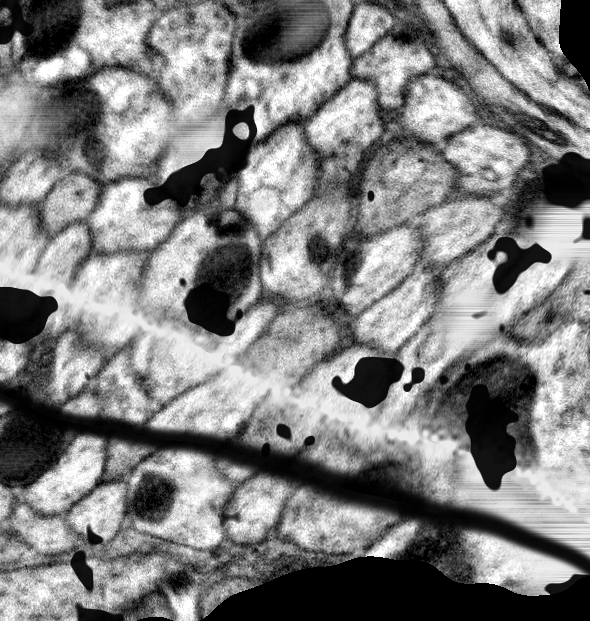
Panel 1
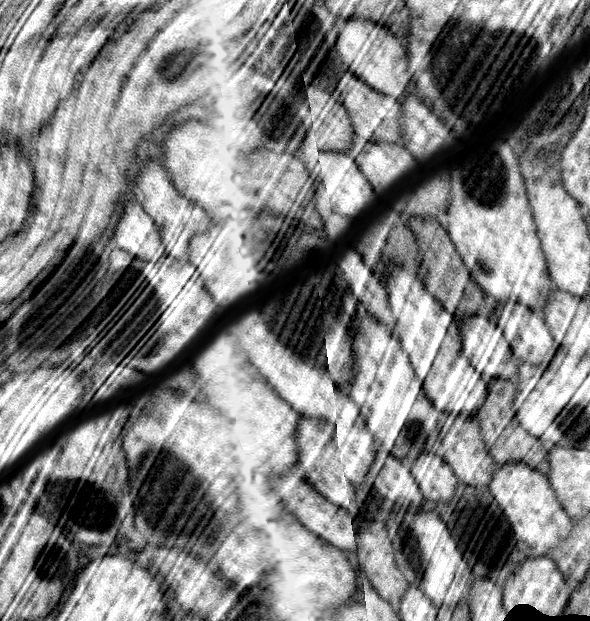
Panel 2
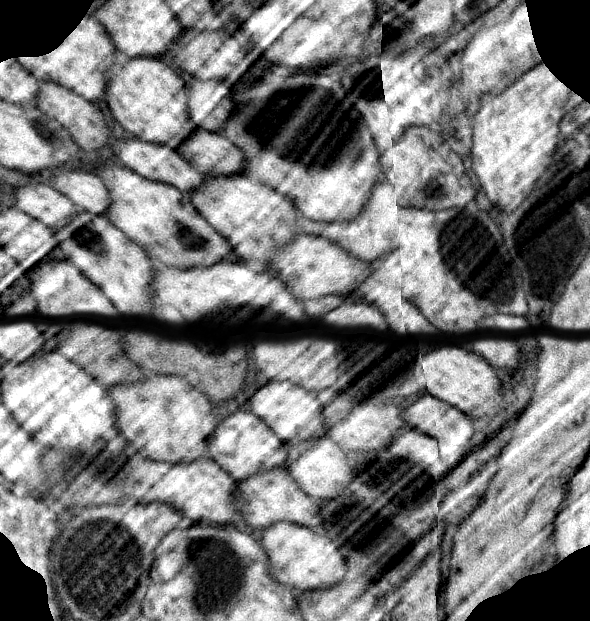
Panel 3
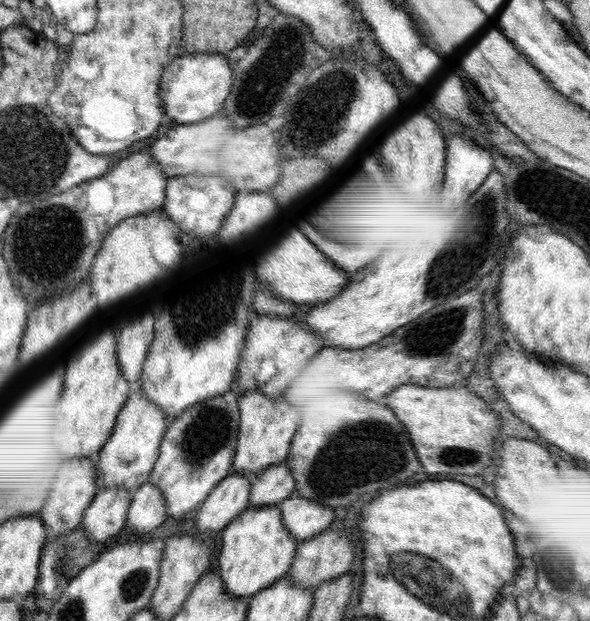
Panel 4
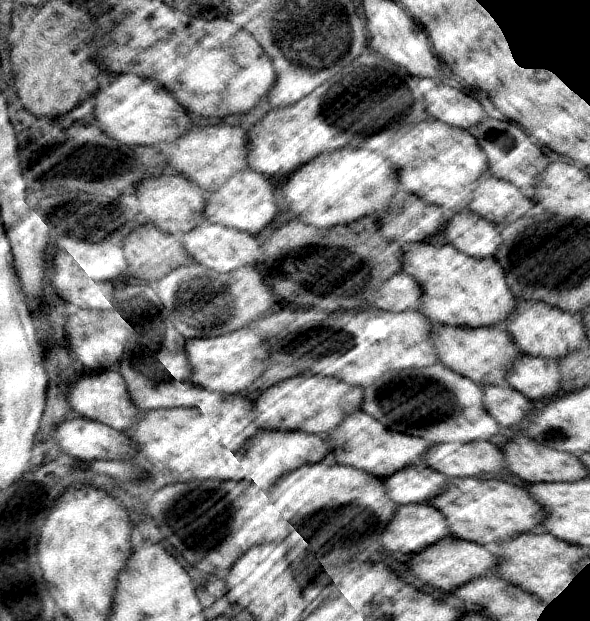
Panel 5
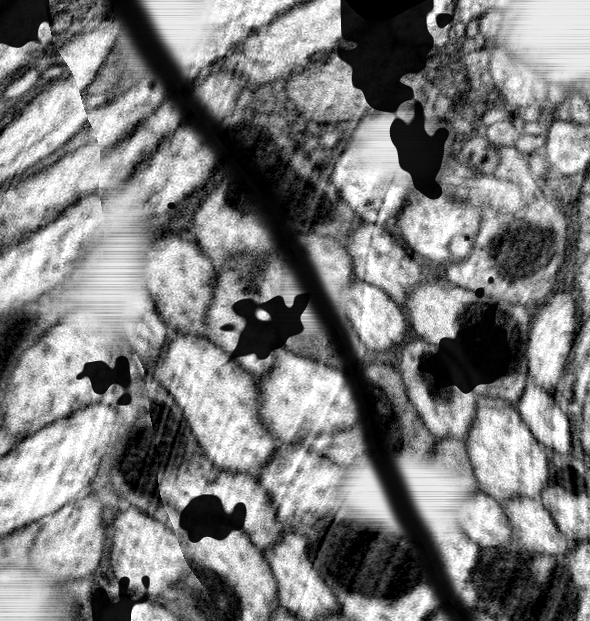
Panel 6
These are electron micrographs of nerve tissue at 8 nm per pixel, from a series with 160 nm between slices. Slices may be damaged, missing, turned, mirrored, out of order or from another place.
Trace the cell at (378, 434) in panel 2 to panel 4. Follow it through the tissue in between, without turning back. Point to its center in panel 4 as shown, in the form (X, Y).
(126, 460)

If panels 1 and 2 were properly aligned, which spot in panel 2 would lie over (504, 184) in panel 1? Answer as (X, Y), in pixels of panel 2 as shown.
(270, 95)

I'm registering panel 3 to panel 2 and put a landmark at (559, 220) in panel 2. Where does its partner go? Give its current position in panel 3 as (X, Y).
(31, 474)

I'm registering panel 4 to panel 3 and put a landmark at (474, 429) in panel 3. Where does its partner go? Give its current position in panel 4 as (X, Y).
(410, 79)

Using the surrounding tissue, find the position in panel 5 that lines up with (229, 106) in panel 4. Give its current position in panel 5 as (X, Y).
(115, 153)

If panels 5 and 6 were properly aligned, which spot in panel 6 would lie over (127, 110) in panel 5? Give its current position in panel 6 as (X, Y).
(344, 163)

